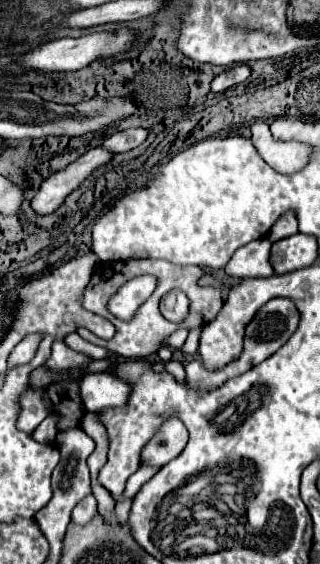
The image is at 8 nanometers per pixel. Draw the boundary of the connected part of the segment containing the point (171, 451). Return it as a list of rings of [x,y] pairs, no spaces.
[[[163,422],[141,452],[141,466],[161,468],[177,458],[187,444],[187,428],[183,422]]]

